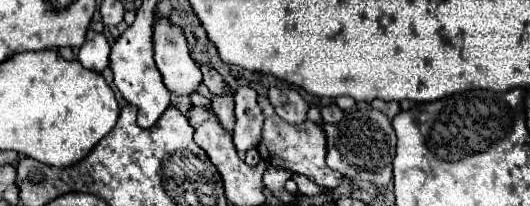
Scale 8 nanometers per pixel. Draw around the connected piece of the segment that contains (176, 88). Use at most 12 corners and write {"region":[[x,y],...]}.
{"region":[[154,27],[154,59],[164,85],[192,95],[202,83],[184,33]]}

